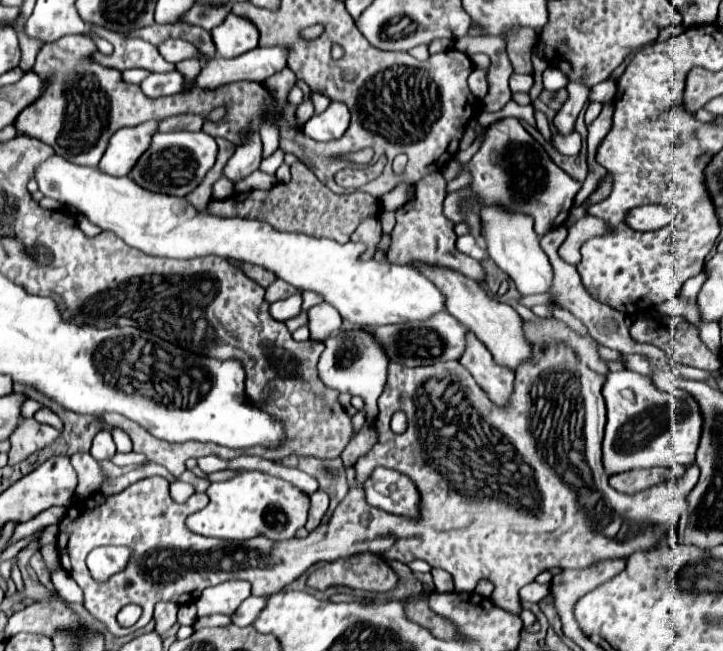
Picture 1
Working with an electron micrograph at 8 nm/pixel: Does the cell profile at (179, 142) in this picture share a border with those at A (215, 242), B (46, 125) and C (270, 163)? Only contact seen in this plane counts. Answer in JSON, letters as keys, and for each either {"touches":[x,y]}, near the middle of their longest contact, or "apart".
{"A":{"touches":[153,192]},"B":{"touches":[208,133]},"C":"apart"}

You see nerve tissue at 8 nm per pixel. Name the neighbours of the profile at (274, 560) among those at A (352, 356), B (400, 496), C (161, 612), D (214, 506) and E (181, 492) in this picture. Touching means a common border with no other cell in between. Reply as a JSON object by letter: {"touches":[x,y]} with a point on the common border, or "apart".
{"A":{"touches":[382,390]},"B":{"touches":[383,509]},"C":{"touches":[164,601]},"D":{"touches":[230,539]},"E":{"touches":[173,499]}}

